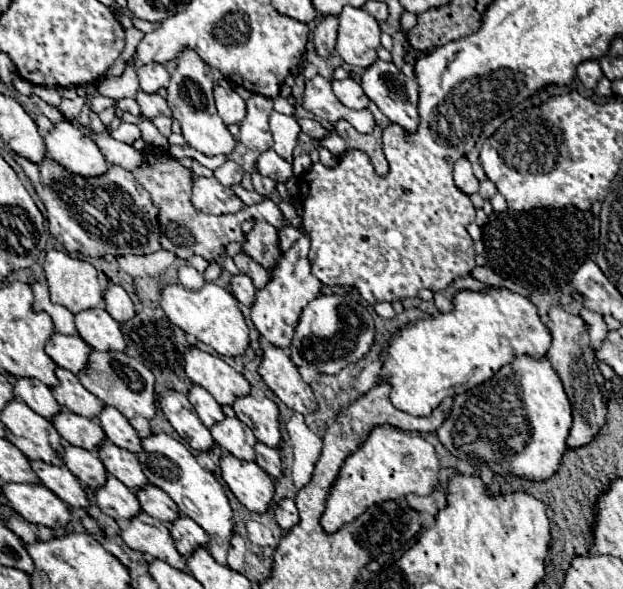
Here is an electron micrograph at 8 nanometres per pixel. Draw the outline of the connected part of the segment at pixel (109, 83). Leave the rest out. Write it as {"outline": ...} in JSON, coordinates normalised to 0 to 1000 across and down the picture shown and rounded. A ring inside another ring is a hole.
{"outline":[[[213,107],[204,110],[201,124],[191,131],[172,131],[156,141],[156,161],[178,165],[178,168],[197,168],[197,165],[213,165],[223,154],[223,138],[220,138],[220,117]]]}

